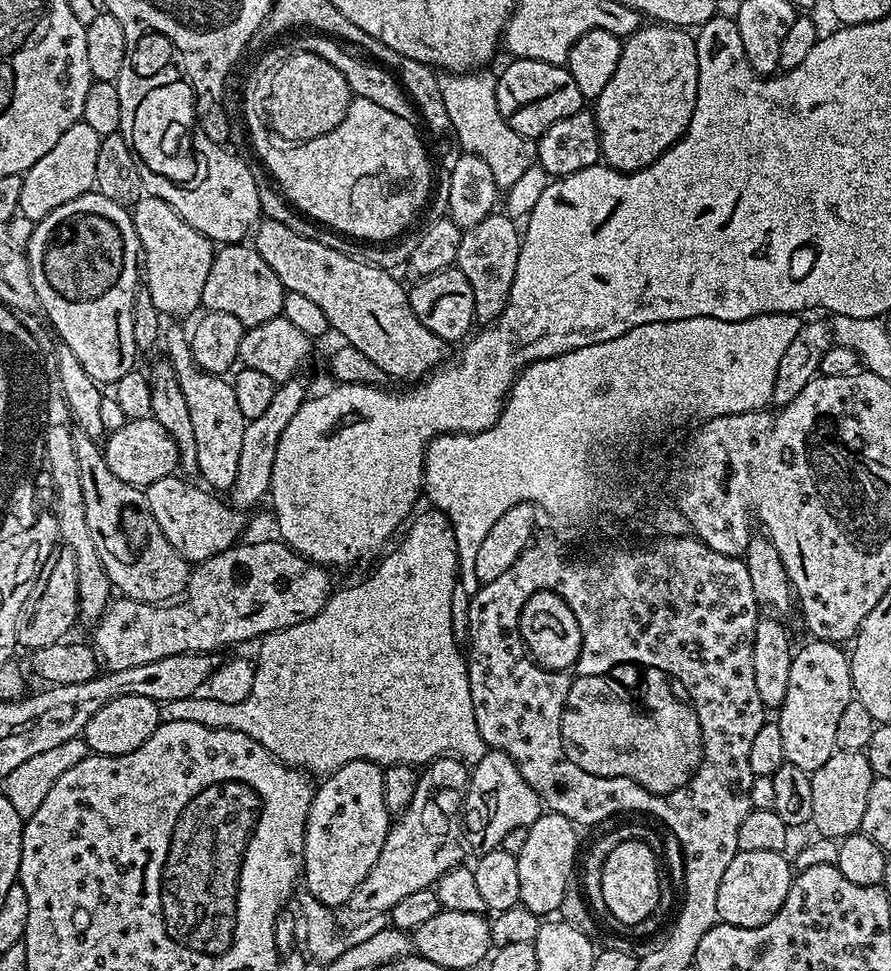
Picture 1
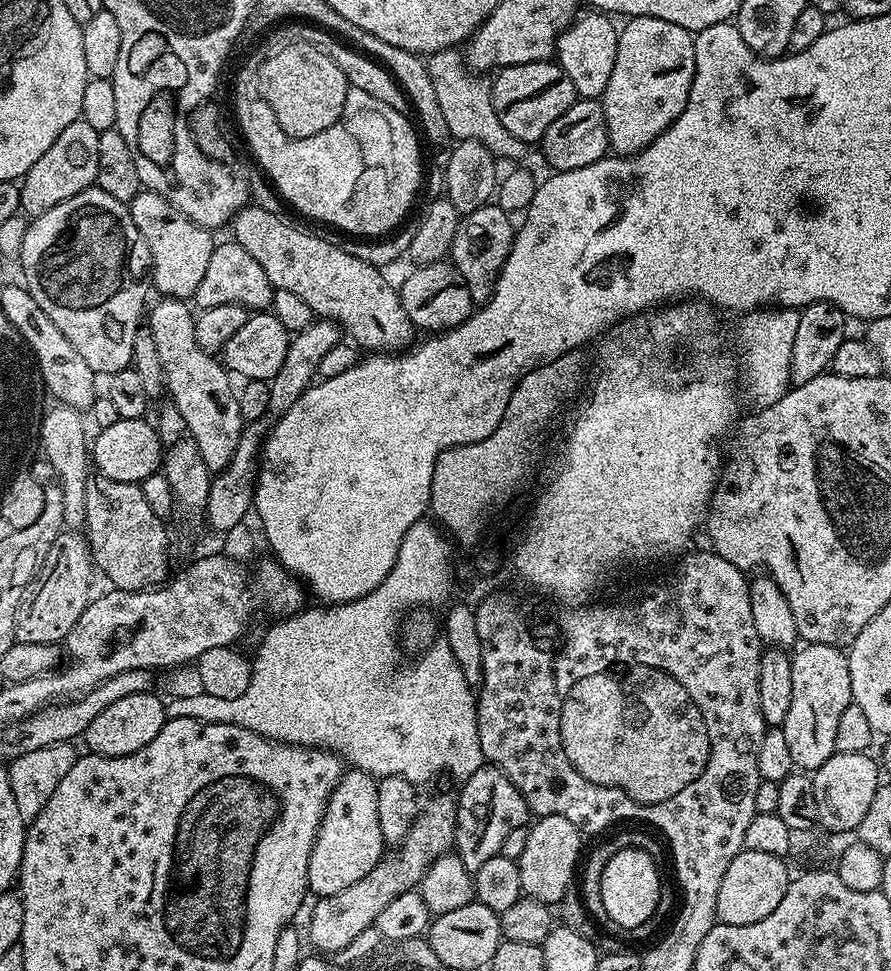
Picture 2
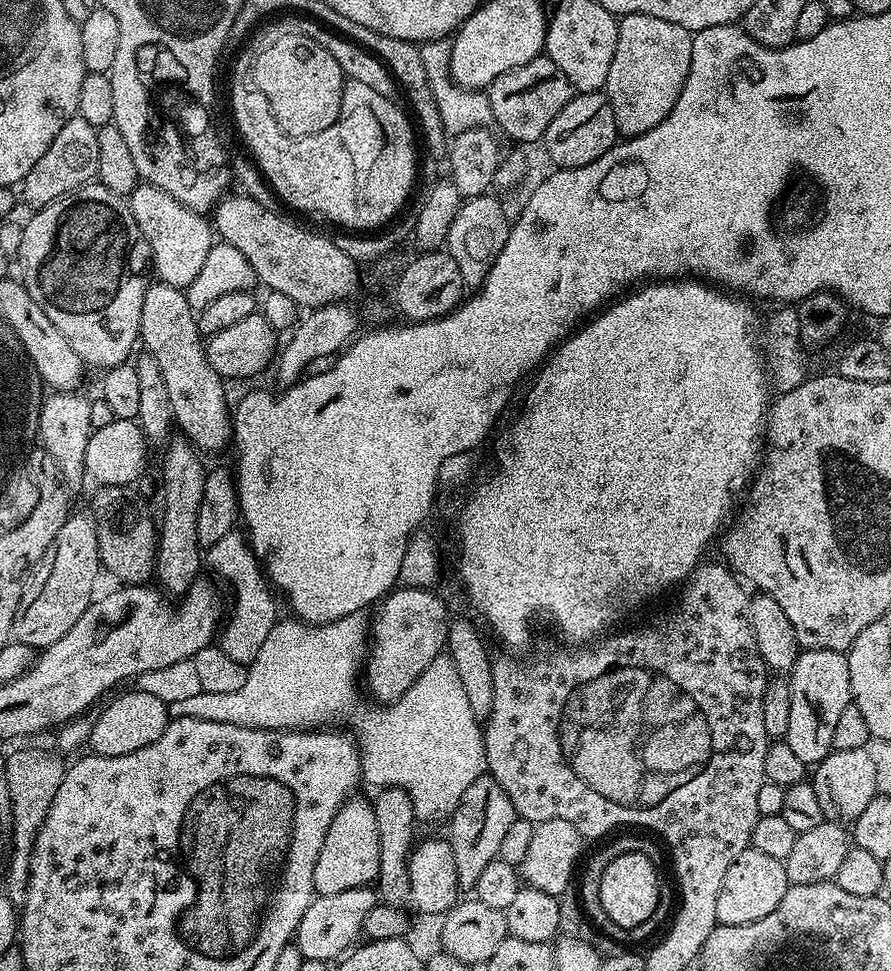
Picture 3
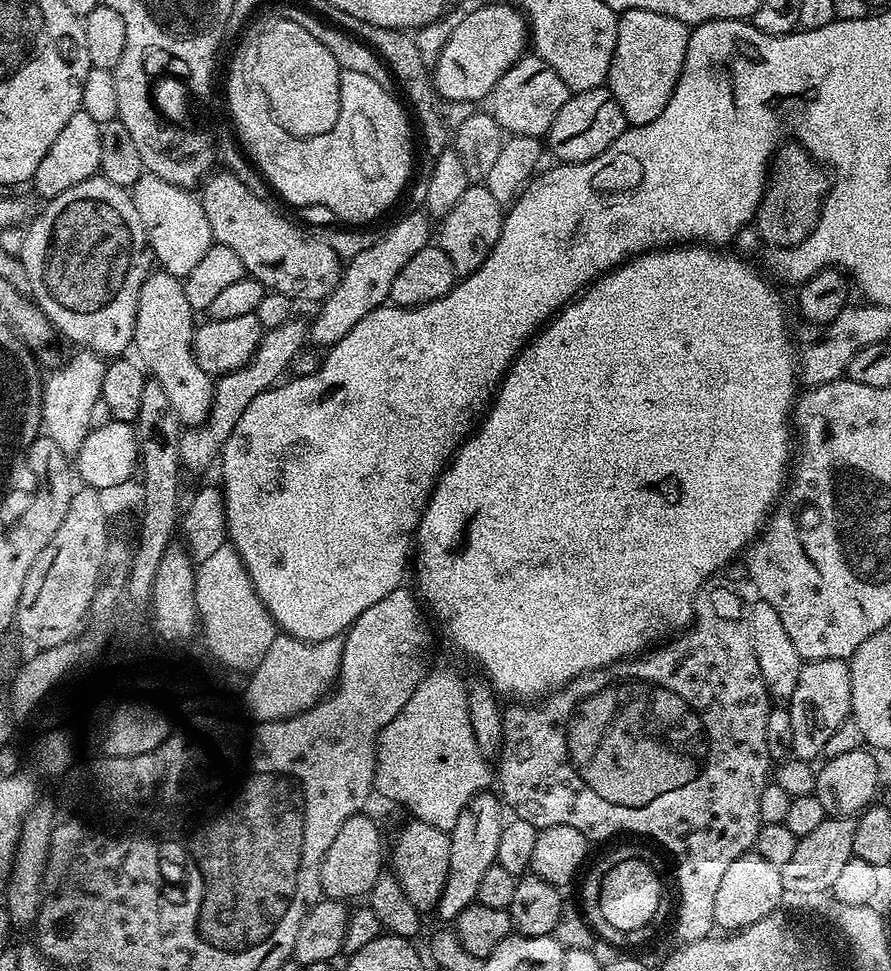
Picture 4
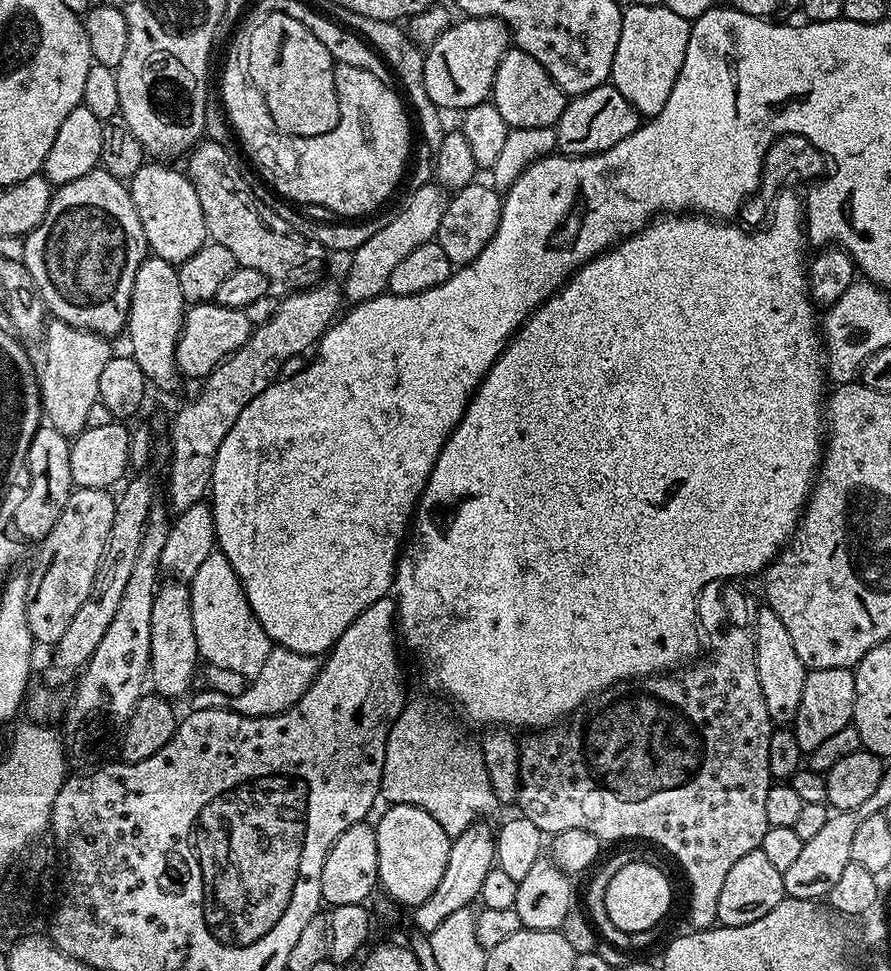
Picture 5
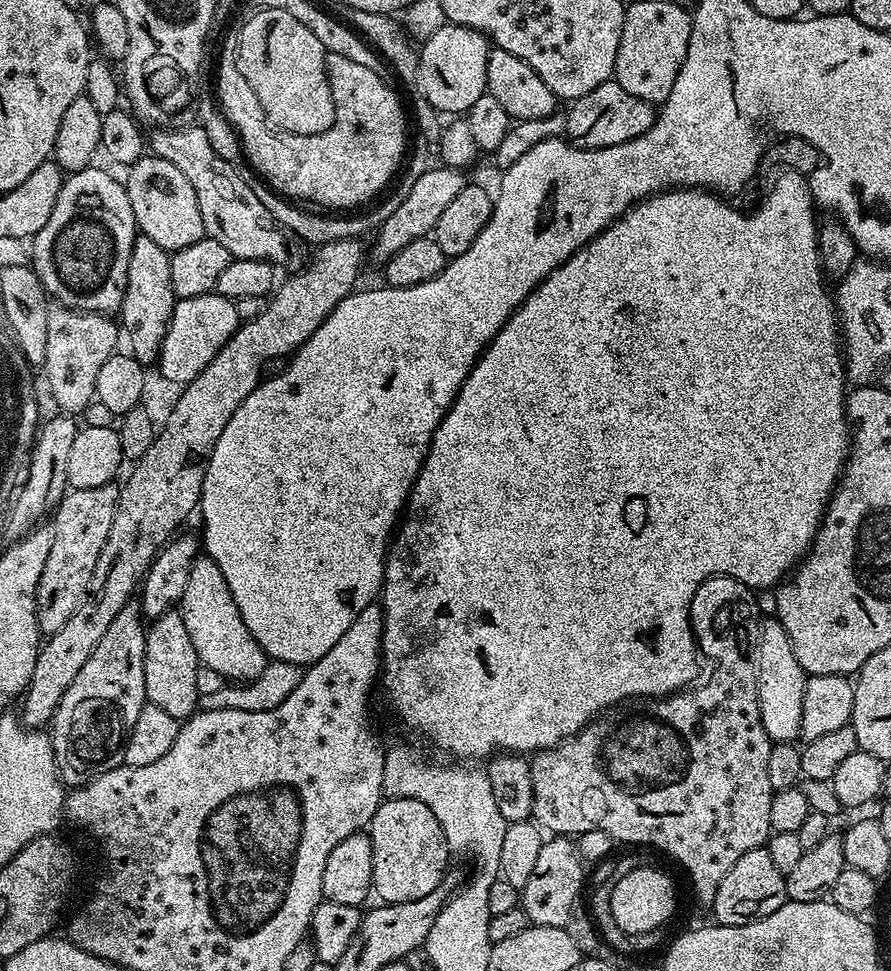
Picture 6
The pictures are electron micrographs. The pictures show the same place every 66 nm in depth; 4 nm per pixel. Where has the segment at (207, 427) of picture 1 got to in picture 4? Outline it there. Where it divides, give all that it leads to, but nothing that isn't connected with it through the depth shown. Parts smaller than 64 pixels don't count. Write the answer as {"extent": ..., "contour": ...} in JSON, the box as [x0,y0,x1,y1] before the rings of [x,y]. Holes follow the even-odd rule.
{"extent":[132,270,213,426],"contour":[[[163,270],[149,271],[142,282],[138,294],[136,325],[132,335],[135,355],[146,369],[147,375],[162,386],[162,390],[174,406],[181,425],[195,426],[208,417],[212,405],[213,377],[208,375],[192,353],[192,333],[194,313],[190,302],[186,302],[184,281],[179,276],[171,276]]]}

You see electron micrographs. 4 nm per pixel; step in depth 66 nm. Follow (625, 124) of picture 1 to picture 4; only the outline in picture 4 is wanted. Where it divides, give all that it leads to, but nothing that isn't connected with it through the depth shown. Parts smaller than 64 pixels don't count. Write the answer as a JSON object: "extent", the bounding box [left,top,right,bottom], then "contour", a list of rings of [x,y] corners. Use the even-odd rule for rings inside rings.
{"extent":[606,10,689,125],"contour":[[[630,10],[619,13],[618,38],[606,86],[614,94],[618,106],[622,106],[622,114],[629,125],[654,122],[654,118],[658,118],[658,114],[666,110],[666,102],[670,102],[670,94],[674,94],[674,86],[682,74],[689,35],[689,25],[678,22],[666,14],[658,14],[654,10]]]}

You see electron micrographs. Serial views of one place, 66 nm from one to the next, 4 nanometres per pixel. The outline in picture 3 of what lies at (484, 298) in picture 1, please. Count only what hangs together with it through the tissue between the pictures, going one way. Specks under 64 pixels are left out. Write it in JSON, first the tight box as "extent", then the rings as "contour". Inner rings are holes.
{"extent":[446,195,510,289],"contour":[[[495,195],[473,196],[461,203],[454,222],[450,222],[446,251],[450,258],[454,258],[454,266],[458,266],[458,274],[462,274],[462,282],[469,289],[479,288],[486,274],[490,274],[498,254],[502,254],[506,246],[509,227],[510,220],[506,209]]]}

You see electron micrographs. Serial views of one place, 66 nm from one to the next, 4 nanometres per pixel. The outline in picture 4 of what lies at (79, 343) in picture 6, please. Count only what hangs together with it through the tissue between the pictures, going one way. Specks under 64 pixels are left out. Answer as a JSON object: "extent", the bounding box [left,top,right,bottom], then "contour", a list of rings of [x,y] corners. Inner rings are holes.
{"extent":[42,350,105,454],"contour":[[[76,350],[76,353],[61,368],[56,368],[42,384],[42,428],[50,438],[54,438],[56,447],[67,454],[75,454],[86,442],[90,426],[90,409],[99,400],[104,377],[105,361],[96,353]]]}

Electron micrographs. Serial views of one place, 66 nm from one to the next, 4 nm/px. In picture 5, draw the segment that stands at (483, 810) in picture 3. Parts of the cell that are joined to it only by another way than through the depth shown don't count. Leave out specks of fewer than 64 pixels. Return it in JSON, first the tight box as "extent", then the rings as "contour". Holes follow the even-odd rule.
{"extent":[414,822,496,934],"contour":[[[477,822],[472,824],[462,834],[454,837],[452,849],[450,850],[450,862],[446,862],[446,870],[442,874],[442,882],[438,882],[438,887],[434,890],[434,894],[430,894],[430,898],[426,898],[426,902],[422,902],[414,910],[416,916],[416,924],[421,933],[430,934],[434,930],[438,930],[438,926],[442,922],[446,922],[446,918],[450,918],[450,914],[454,914],[454,910],[471,907],[480,899],[480,891],[482,890],[482,882],[486,879],[486,874],[492,867],[496,858],[496,838],[494,835],[493,825],[488,822]]]}

